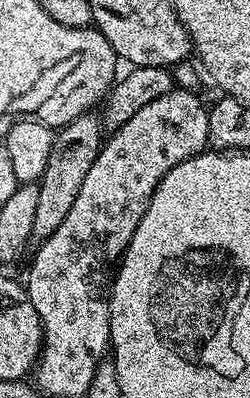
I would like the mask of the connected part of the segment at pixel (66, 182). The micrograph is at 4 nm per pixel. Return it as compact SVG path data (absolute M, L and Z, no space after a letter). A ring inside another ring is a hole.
M89 112L78 116L55 131L56 139L50 148L50 157L46 159L46 172L38 183L38 208L32 230L32 238L37 243L45 242L56 231L58 224L66 220L74 200L78 200L78 191L90 173L90 164L94 164L94 160L100 155L102 122L94 115L95 113Z

